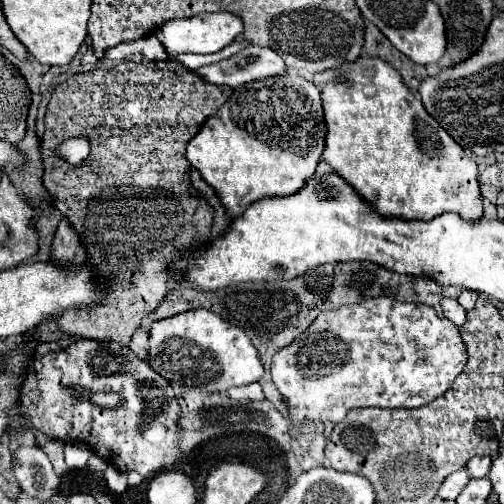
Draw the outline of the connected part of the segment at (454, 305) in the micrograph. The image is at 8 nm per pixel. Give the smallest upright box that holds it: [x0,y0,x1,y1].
[441,297,465,325]

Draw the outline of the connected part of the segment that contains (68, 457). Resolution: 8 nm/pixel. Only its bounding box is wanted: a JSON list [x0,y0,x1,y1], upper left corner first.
[65,443,93,469]

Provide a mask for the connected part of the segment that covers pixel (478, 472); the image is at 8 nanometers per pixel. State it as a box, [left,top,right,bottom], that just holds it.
[467,455,491,477]

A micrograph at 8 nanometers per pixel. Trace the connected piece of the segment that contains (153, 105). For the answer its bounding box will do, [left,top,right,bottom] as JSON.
[41,59,231,347]

